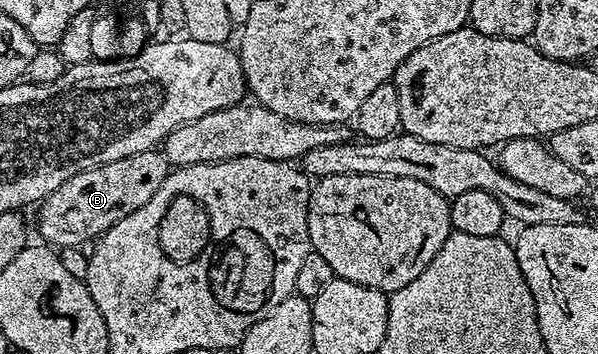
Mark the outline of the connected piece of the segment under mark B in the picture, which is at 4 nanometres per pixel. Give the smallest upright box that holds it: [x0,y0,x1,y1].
[38,150,170,248]

